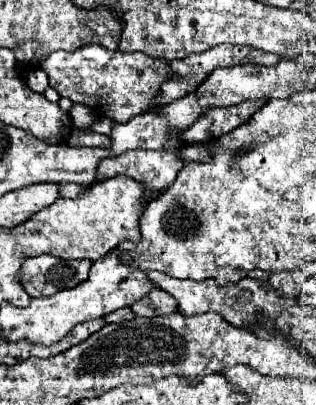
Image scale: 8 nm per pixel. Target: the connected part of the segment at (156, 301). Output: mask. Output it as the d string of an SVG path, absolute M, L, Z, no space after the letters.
M158 287L132 305L132 311L140 317L158 317L158 315L174 313L176 309L178 309L176 299Z

